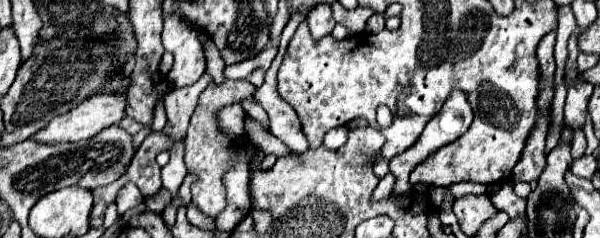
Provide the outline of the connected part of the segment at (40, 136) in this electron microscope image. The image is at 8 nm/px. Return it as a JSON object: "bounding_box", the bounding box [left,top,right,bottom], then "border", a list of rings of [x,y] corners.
{"bounding_box":[31,93,127,145],"border":[[[103,93],[103,95],[91,95],[85,101],[81,101],[79,105],[75,105],[75,109],[71,109],[69,113],[57,115],[53,117],[53,121],[49,121],[47,127],[43,127],[39,133],[35,133],[31,139],[37,143],[45,143],[45,145],[59,145],[59,143],[77,143],[81,139],[91,139],[95,137],[101,129],[115,125],[121,121],[123,111],[127,105],[127,97],[125,95],[113,95],[113,93]]]}

